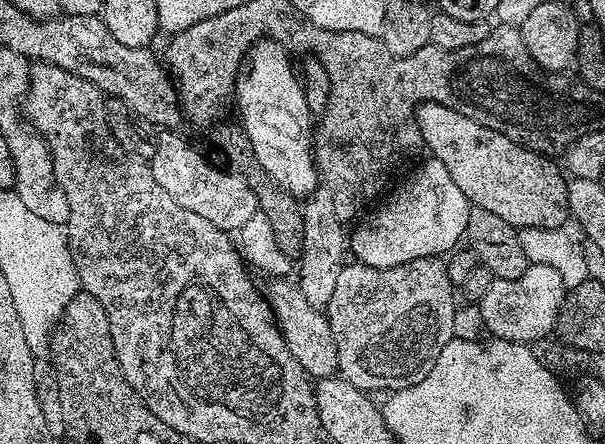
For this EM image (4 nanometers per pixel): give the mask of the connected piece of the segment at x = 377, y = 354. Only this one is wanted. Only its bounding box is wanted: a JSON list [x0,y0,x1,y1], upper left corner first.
[326,257,458,393]

